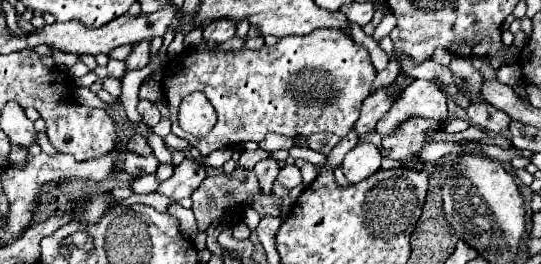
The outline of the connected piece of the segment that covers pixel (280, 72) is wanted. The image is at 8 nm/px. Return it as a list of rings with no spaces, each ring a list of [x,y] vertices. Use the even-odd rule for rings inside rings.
[[[323,28],[317,32],[311,32],[307,36],[289,36],[281,38],[277,44],[267,46],[263,44],[259,50],[211,50],[211,48],[187,48],[183,54],[175,56],[165,66],[163,76],[163,88],[165,88],[165,100],[171,112],[171,132],[179,138],[185,138],[191,146],[207,156],[213,150],[243,144],[243,142],[261,142],[265,134],[275,132],[303,132],[302,134],[285,134],[291,138],[297,136],[311,136],[315,133],[328,132],[337,136],[347,136],[357,122],[359,110],[363,100],[369,96],[369,88],[375,80],[375,68],[371,64],[369,52],[353,42],[345,32],[337,32],[333,28]],[[191,92],[203,92],[207,100],[213,104],[217,112],[217,124],[205,138],[193,138],[193,134],[187,134],[181,130],[177,122],[177,112],[181,100]]]

